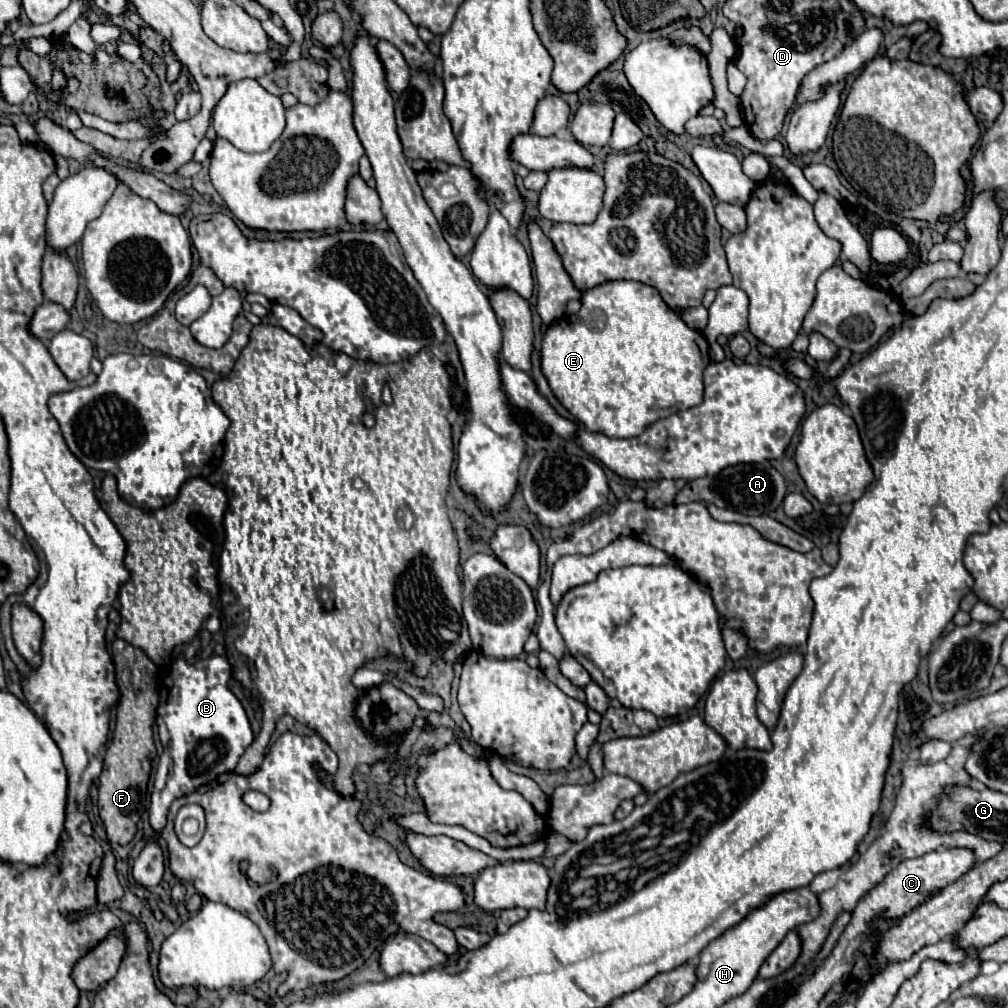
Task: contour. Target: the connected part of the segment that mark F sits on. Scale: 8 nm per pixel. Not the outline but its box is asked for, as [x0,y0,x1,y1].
[99,640,159,846]

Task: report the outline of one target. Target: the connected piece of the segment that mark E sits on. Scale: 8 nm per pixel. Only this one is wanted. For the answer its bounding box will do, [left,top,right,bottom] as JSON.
[541,280,709,438]

